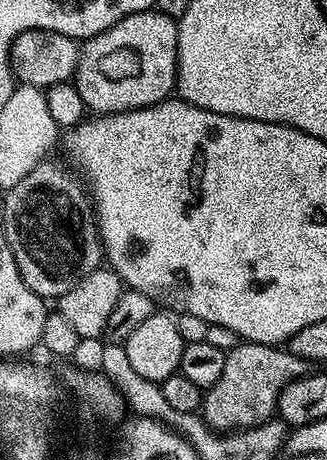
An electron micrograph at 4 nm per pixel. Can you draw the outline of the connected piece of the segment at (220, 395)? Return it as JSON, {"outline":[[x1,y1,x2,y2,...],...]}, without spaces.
{"outline":[[238,342,225,353,225,357,220,376,212,387,205,389,200,409,201,419,219,434,267,423,275,415,278,395,284,386,308,372,307,361,296,358,288,350,268,344]]}

